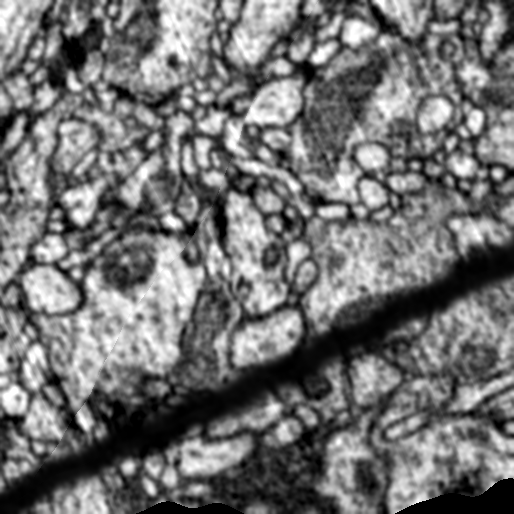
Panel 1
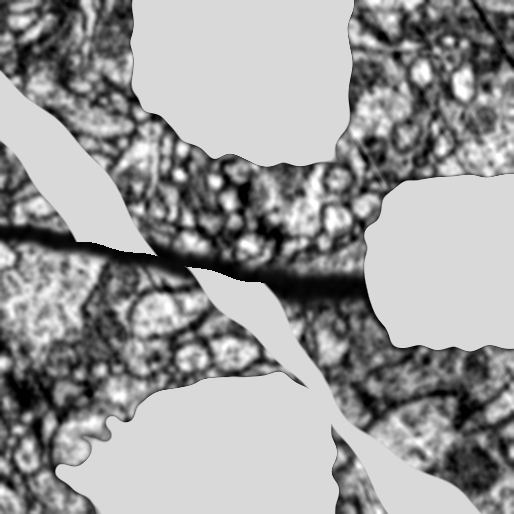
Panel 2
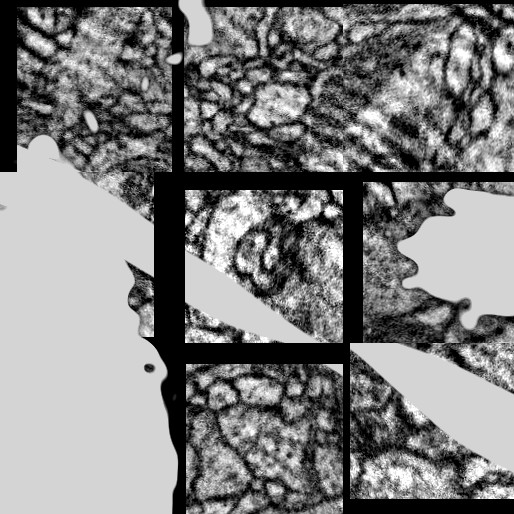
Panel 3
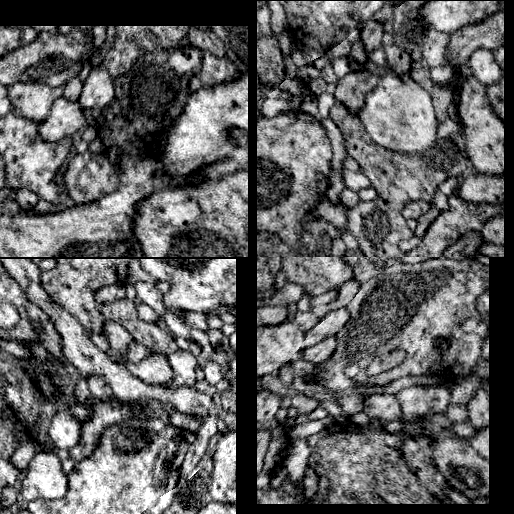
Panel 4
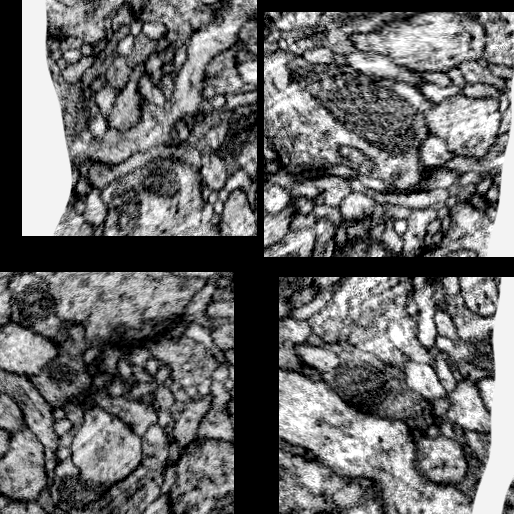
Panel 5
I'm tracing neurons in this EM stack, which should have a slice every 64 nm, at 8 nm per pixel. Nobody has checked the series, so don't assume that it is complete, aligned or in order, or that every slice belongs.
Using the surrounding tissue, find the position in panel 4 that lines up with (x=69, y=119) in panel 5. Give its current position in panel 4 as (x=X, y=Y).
(x=229, y=373)

